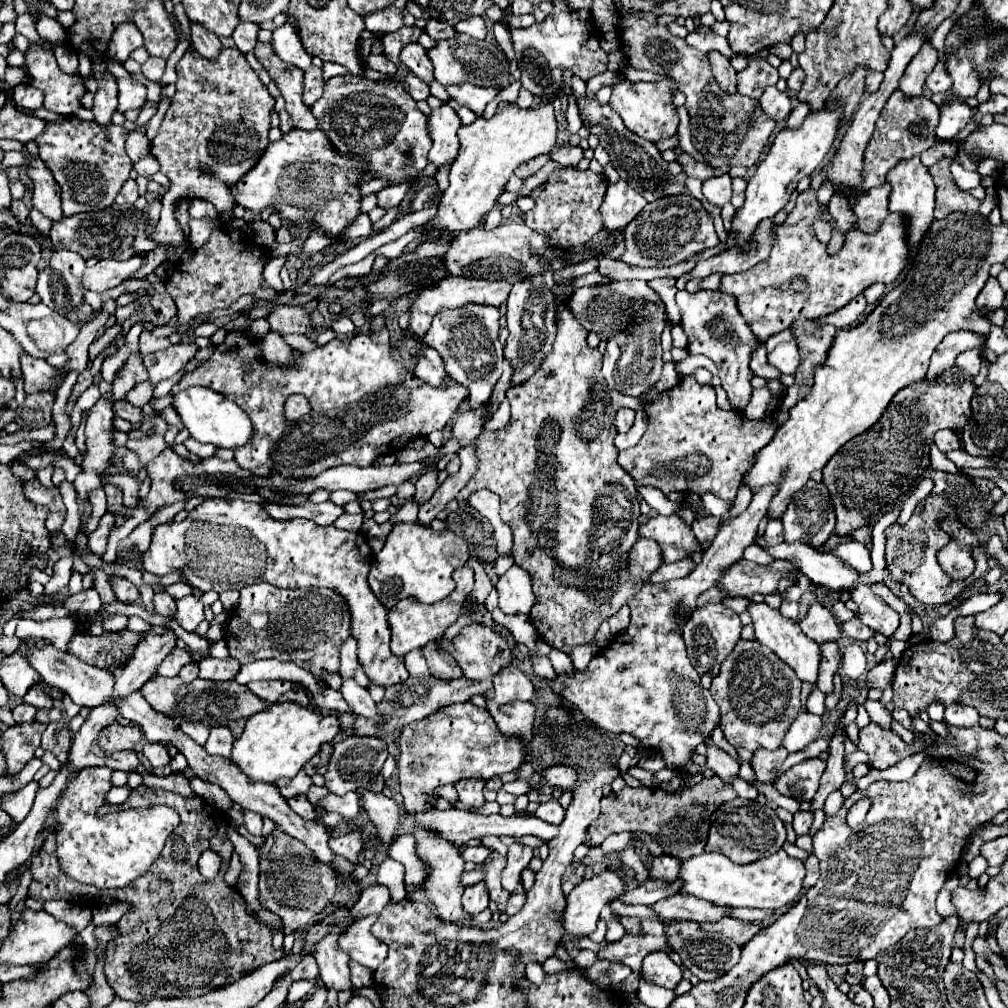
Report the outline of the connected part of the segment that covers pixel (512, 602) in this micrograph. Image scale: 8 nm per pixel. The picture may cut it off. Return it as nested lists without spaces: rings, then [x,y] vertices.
[[[510,566],[506,574],[502,574],[496,582],[496,590],[500,594],[500,610],[504,614],[528,614],[534,606],[532,582],[530,574],[520,566]]]

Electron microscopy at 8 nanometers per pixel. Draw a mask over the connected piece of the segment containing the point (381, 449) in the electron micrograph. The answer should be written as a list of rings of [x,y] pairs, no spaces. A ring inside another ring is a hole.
[[[384,328],[378,334],[356,334],[350,342],[332,340],[308,354],[298,362],[298,366],[292,368],[268,368],[266,360],[262,358],[262,340],[250,336],[248,330],[232,330],[226,334],[226,340],[218,346],[214,346],[212,356],[198,366],[196,370],[188,372],[174,388],[172,392],[182,392],[190,386],[208,386],[216,392],[222,392],[230,400],[234,400],[252,420],[254,424],[254,436],[252,442],[234,448],[234,460],[244,470],[250,470],[252,474],[266,476],[266,474],[282,474],[284,478],[314,478],[314,474],[320,474],[322,470],[328,470],[338,464],[354,464],[354,466],[372,466],[372,462],[384,454],[396,454],[400,452],[408,440],[416,436],[428,436],[432,430],[442,430],[446,422],[452,418],[452,414],[458,410],[460,402],[466,398],[466,388],[454,380],[446,382],[444,388],[432,388],[426,386],[420,378],[416,378],[402,362],[394,360],[390,354],[390,334]],[[290,394],[304,394],[310,400],[312,412],[302,422],[302,426],[294,426],[284,418],[284,400]],[[334,412],[334,440],[282,440],[290,428],[302,428],[306,434],[310,434],[310,428],[322,428],[310,426],[310,422],[320,422],[318,418],[324,418],[326,414]]]

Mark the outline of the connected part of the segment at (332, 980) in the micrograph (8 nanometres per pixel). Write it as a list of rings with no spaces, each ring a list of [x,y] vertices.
[[[344,926],[336,928],[330,936],[322,938],[316,946],[314,946],[314,958],[318,962],[320,968],[320,978],[322,984],[328,990],[336,990],[336,992],[344,992],[344,990],[352,990],[352,982],[350,982],[350,956],[346,952],[338,950],[338,934],[344,932]]]

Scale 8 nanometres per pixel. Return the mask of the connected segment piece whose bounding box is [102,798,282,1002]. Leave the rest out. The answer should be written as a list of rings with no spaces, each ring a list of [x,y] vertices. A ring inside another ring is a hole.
[[[186,798],[186,802],[182,800],[180,806],[184,806],[184,804],[186,804],[186,812],[180,814],[180,828],[176,830],[176,838],[170,838],[170,840],[166,842],[164,852],[162,852],[160,858],[154,862],[154,866],[150,868],[150,872],[148,872],[142,880],[134,882],[132,886],[122,888],[122,890],[120,890],[120,896],[116,896],[114,892],[102,896],[102,900],[108,900],[108,902],[128,902],[128,904],[130,904],[130,912],[124,914],[124,916],[114,924],[114,928],[118,930],[118,936],[108,942],[106,964],[104,964],[106,980],[108,980],[108,984],[112,986],[112,990],[116,992],[116,996],[120,996],[120,998],[124,998],[124,1000],[130,1000],[130,1002],[148,1002],[150,998],[184,998],[184,996],[196,998],[196,996],[208,994],[208,990],[216,990],[218,986],[230,984],[232,980],[238,980],[238,978],[242,978],[242,976],[254,972],[256,968],[260,968],[260,966],[272,962],[272,960],[282,958],[282,952],[280,952],[280,950],[274,950],[274,946],[272,946],[272,932],[270,932],[264,924],[258,924],[256,918],[248,914],[244,896],[242,896],[236,888],[232,888],[232,886],[226,884],[224,872],[220,872],[218,878],[212,880],[212,882],[204,880],[204,878],[198,874],[198,866],[196,866],[196,864],[198,864],[198,856],[200,856],[206,848],[212,848],[212,850],[220,852],[220,856],[232,856],[232,852],[234,852],[232,842],[226,838],[226,820],[224,820],[224,816],[222,816],[224,812],[222,812],[222,810],[214,810],[214,808],[212,808],[210,804],[206,804],[202,798]],[[210,912],[212,912],[214,920],[192,920],[192,918],[204,918],[204,914],[210,914]]]

